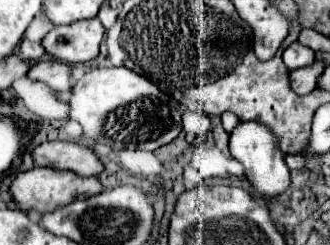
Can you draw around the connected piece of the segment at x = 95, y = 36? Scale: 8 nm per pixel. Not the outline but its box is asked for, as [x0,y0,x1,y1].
[43,18,105,64]

